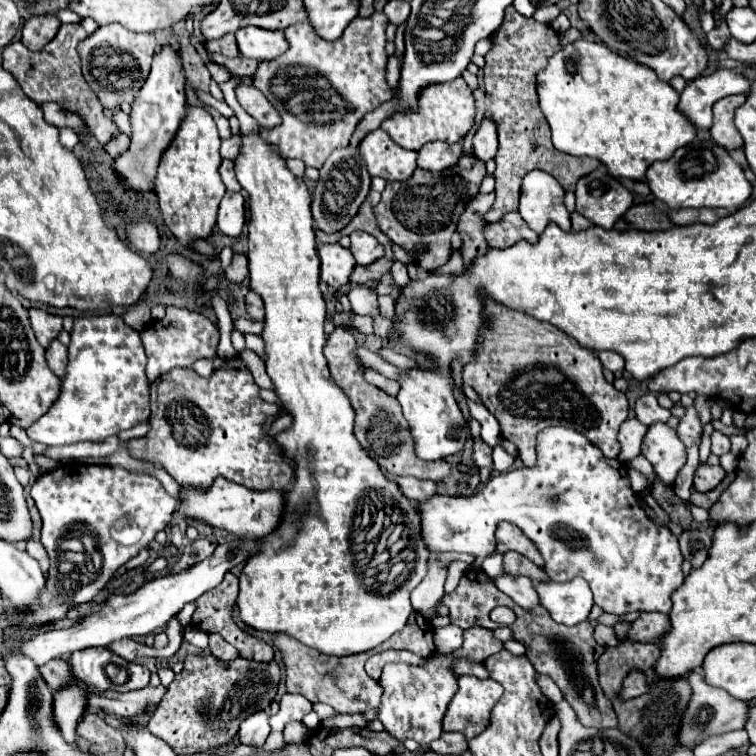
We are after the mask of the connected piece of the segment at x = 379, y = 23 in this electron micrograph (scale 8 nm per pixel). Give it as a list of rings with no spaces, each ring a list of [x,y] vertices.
[[[374,13],[368,19],[356,17],[344,31],[344,35],[336,41],[324,41],[318,37],[308,25],[308,21],[300,21],[290,25],[284,33],[290,43],[290,49],[282,53],[280,57],[272,61],[262,61],[254,75],[254,87],[260,89],[266,99],[278,109],[282,117],[282,125],[268,129],[264,141],[276,145],[286,159],[302,159],[308,167],[320,169],[328,155],[336,147],[346,147],[350,143],[350,137],[356,129],[356,125],[362,121],[362,117],[370,111],[374,111],[378,105],[390,101],[394,97],[394,91],[388,87],[386,81],[386,25],[388,17],[384,13]]]

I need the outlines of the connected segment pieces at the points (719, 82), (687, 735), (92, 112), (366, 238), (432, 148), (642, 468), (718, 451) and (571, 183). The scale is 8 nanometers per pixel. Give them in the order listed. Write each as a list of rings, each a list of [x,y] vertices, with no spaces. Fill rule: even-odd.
[[[718,69],[712,75],[702,75],[694,81],[690,81],[686,85],[686,89],[680,93],[680,111],[698,127],[698,129],[710,129],[712,125],[712,107],[716,101],[720,101],[720,97],[728,97],[728,95],[738,95],[744,93],[748,95],[750,91],[750,81],[742,75],[736,73],[732,69]]]
[[[702,667],[694,669],[688,675],[688,683],[692,687],[692,697],[688,701],[688,709],[682,717],[682,725],[678,729],[678,741],[682,741],[682,745],[690,745],[690,749],[694,749],[696,745],[700,745],[706,737],[712,735],[722,735],[734,729],[742,729],[746,723],[746,715],[748,715],[748,707],[744,701],[738,701],[734,697],[730,697],[724,689],[718,687],[710,687],[704,681],[704,671]]]
[[[62,25],[58,35],[54,37],[54,41],[50,41],[42,51],[34,53],[30,49],[26,49],[20,41],[10,43],[4,49],[4,69],[16,79],[16,83],[22,87],[22,91],[36,101],[38,105],[46,103],[46,101],[54,101],[58,103],[62,109],[80,115],[88,129],[92,131],[92,135],[104,145],[118,129],[116,125],[108,119],[108,115],[104,113],[102,103],[98,101],[96,93],[88,87],[88,83],[82,77],[80,71],[80,55],[78,55],[78,43],[84,41],[88,37],[88,33],[80,27],[80,25]]]
[[[364,231],[352,233],[350,235],[350,241],[352,241],[350,251],[352,251],[356,263],[362,265],[362,267],[366,267],[366,265],[374,263],[376,259],[384,257],[384,247],[372,235],[368,235]]]
[[[434,141],[418,151],[418,167],[428,169],[428,171],[444,171],[450,169],[458,163],[462,155],[462,145],[460,143],[442,143]]]
[[[638,455],[638,457],[630,459],[630,461],[626,461],[626,465],[628,465],[630,469],[640,471],[640,473],[642,473],[642,475],[646,475],[650,481],[654,481],[654,469],[652,469],[652,465],[646,461],[646,457]]]
[[[712,431],[710,439],[712,439],[712,453],[714,455],[724,455],[724,453],[730,451],[730,439],[724,433]]]
[[[514,7],[506,9],[506,17],[502,21],[502,25],[492,33],[492,49],[486,53],[486,65],[484,65],[484,85],[486,85],[486,117],[496,121],[496,129],[498,129],[498,139],[500,139],[500,147],[498,153],[494,157],[496,161],[496,171],[494,171],[494,179],[496,179],[496,201],[494,205],[488,209],[484,221],[486,223],[494,223],[498,221],[504,213],[508,211],[516,211],[518,205],[518,195],[520,195],[520,185],[522,185],[522,177],[526,173],[530,173],[532,169],[542,169],[546,173],[550,173],[566,191],[574,191],[576,181],[588,173],[592,173],[600,161],[592,159],[592,157],[572,157],[566,153],[560,153],[554,149],[552,141],[550,141],[550,127],[546,125],[546,117],[542,117],[540,105],[538,105],[538,95],[536,95],[536,73],[542,71],[546,67],[546,61],[558,53],[562,49],[560,39],[558,39],[558,31],[554,31],[550,25],[538,23],[534,19],[524,19]]]

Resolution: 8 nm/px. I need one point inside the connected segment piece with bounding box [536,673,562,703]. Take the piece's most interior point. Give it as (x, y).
(549, 688)

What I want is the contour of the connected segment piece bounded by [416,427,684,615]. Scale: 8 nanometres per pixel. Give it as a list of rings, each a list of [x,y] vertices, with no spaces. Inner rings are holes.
[[[546,427],[538,433],[538,443],[536,443],[536,453],[538,453],[538,461],[534,467],[520,467],[520,469],[512,469],[506,475],[500,473],[496,477],[492,477],[482,489],[478,489],[472,495],[434,495],[430,497],[430,501],[420,501],[416,503],[418,513],[420,513],[420,525],[422,525],[422,539],[426,541],[426,549],[430,553],[440,553],[440,551],[458,551],[458,553],[472,553],[476,555],[476,563],[472,567],[480,567],[480,563],[484,561],[484,557],[488,557],[490,553],[494,553],[494,531],[498,527],[500,521],[508,521],[514,523],[516,527],[520,527],[524,531],[524,535],[528,539],[534,541],[534,545],[538,547],[538,551],[542,553],[544,561],[546,561],[546,573],[552,581],[570,581],[570,577],[584,577],[590,583],[590,589],[594,593],[594,603],[598,607],[602,607],[606,613],[614,613],[614,615],[624,615],[624,613],[632,613],[632,611],[660,611],[660,613],[670,613],[672,609],[672,601],[670,595],[674,593],[674,589],[678,589],[678,585],[682,585],[684,581],[684,573],[682,573],[682,553],[678,549],[678,539],[670,533],[670,529],[666,525],[658,525],[654,523],[646,511],[644,505],[638,501],[638,495],[630,489],[630,481],[626,477],[626,465],[614,459],[608,459],[602,455],[602,451],[588,441],[588,437],[584,437],[582,433],[578,433],[576,429],[570,427]]]

